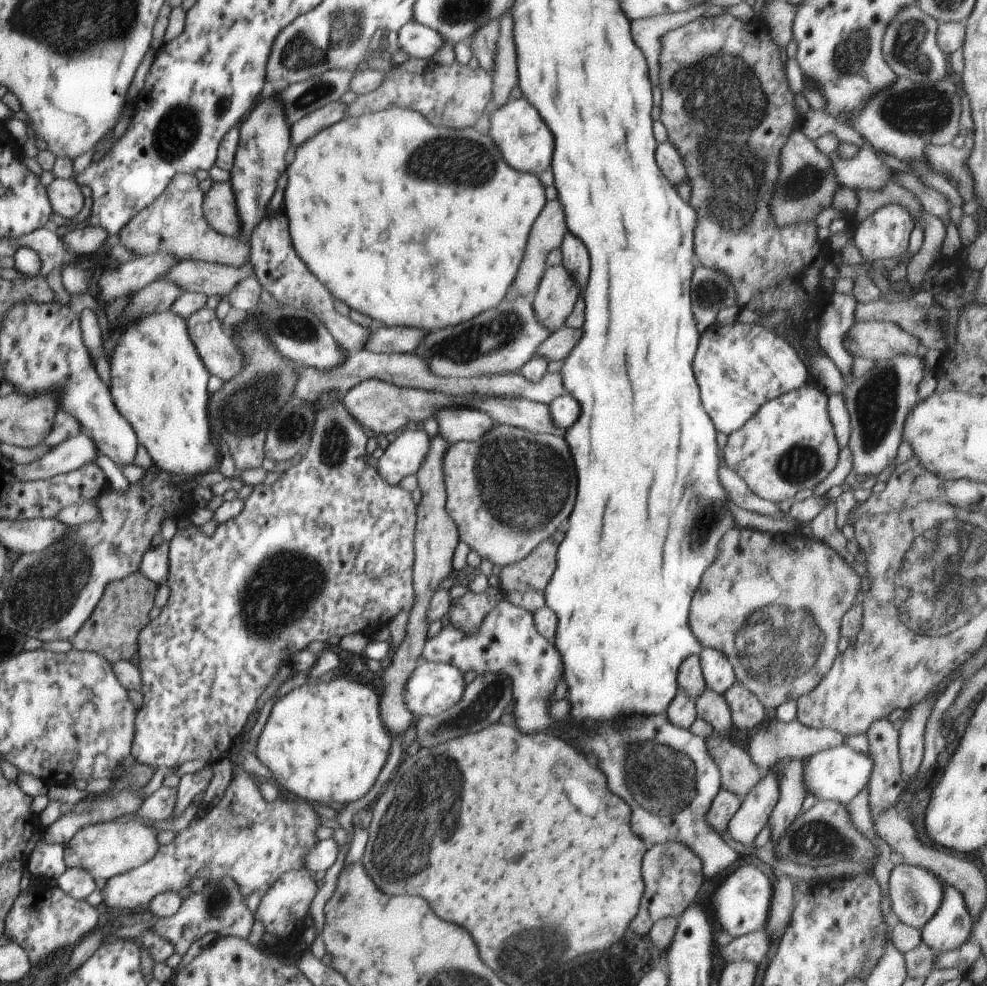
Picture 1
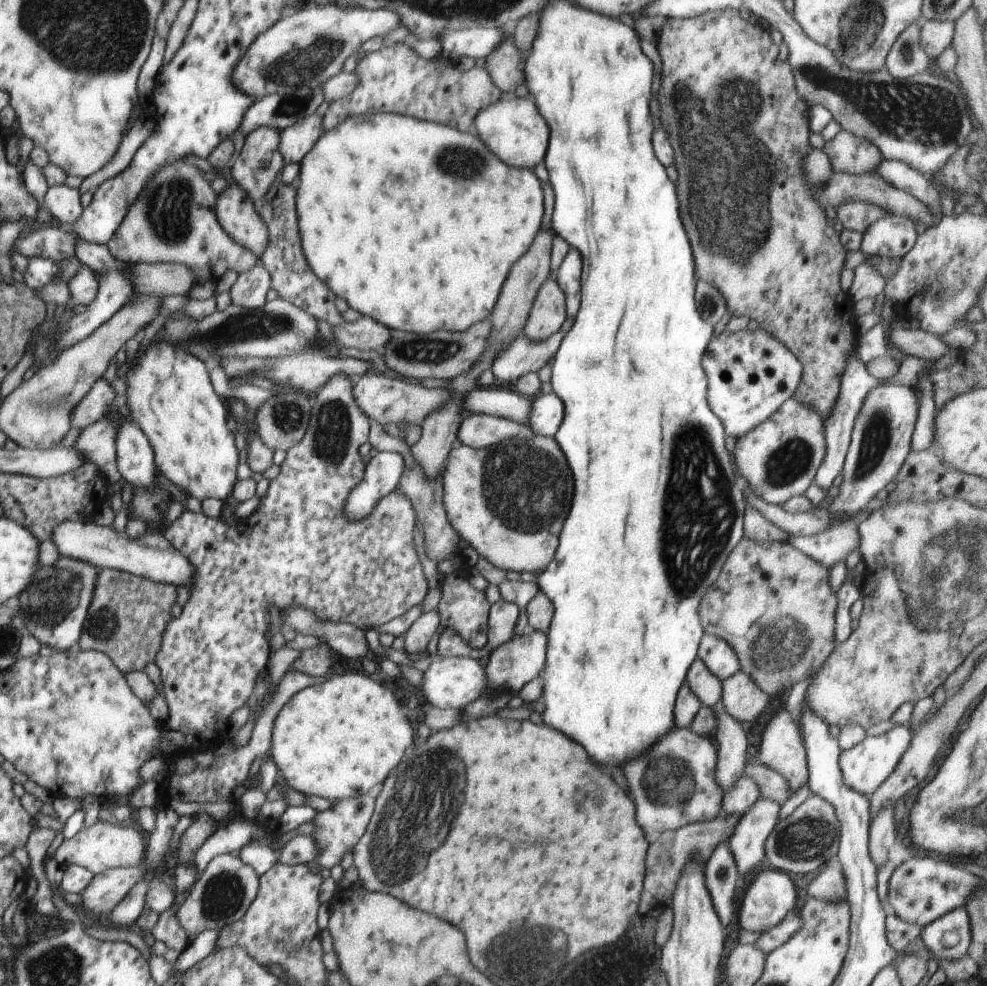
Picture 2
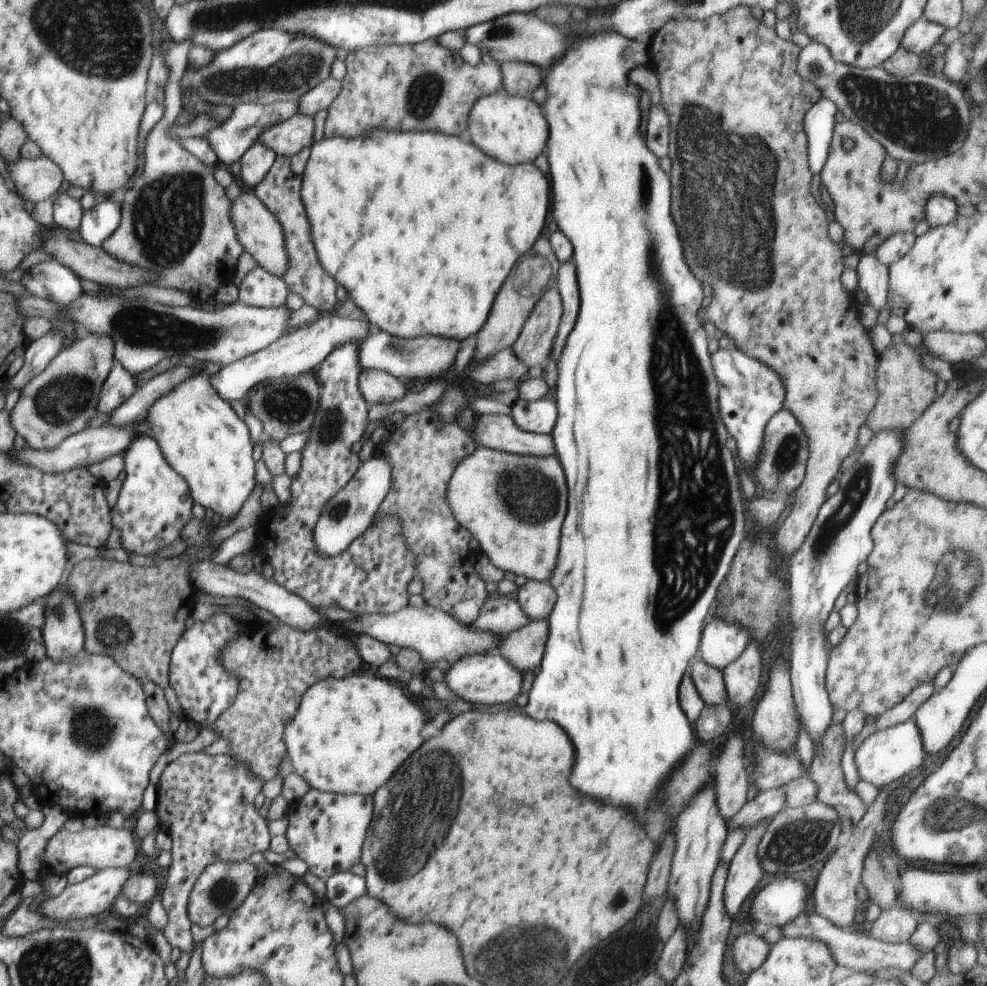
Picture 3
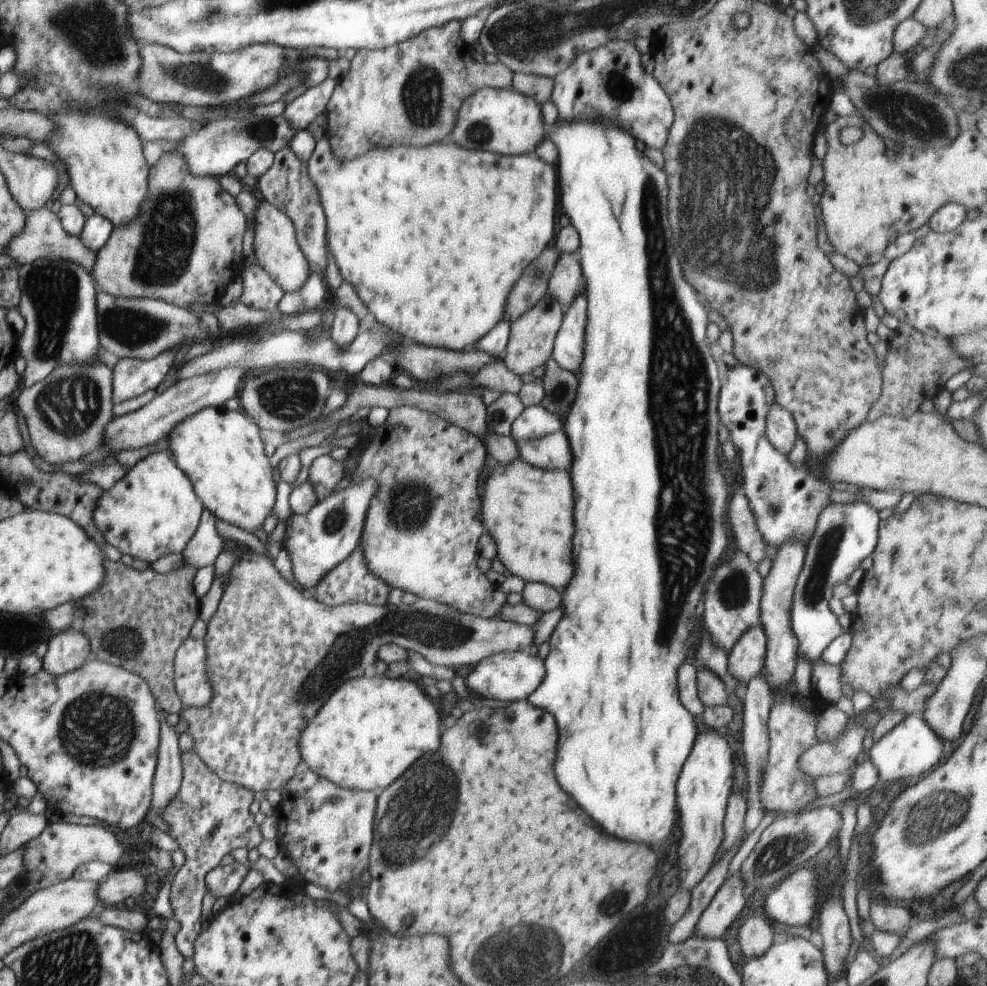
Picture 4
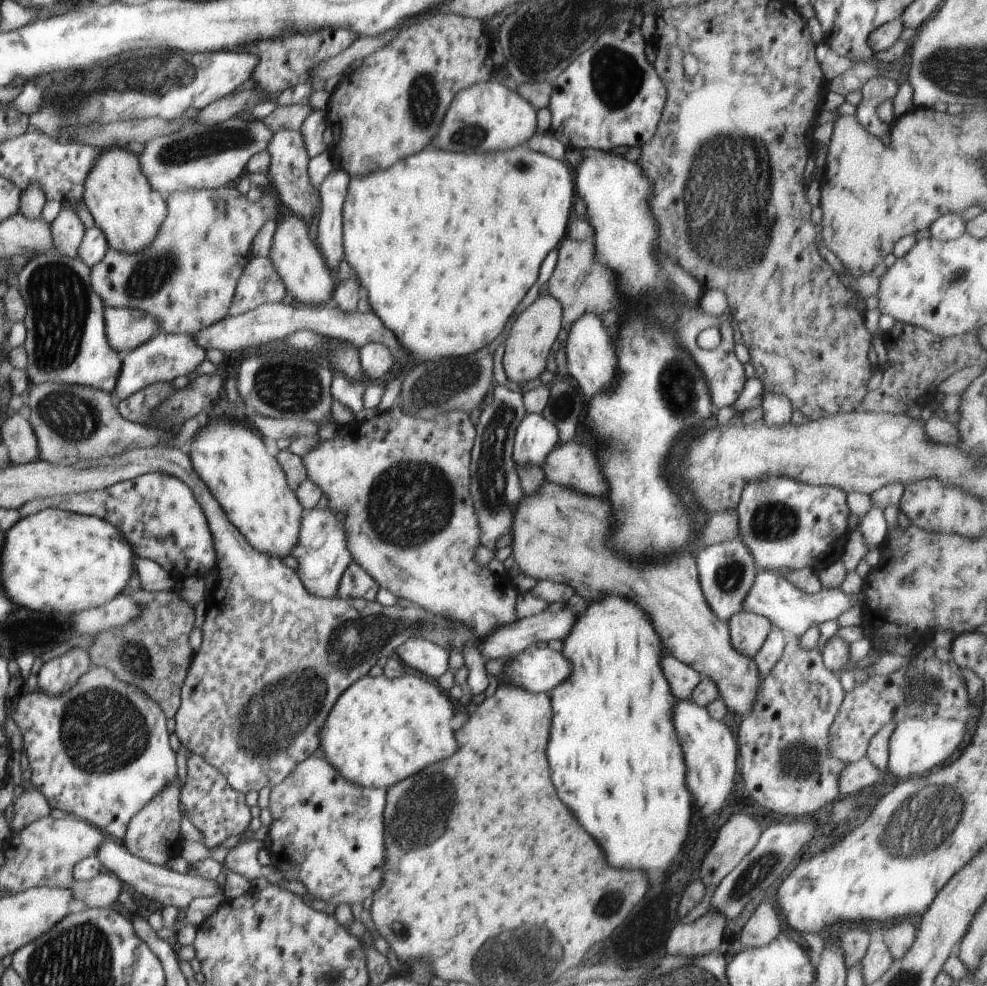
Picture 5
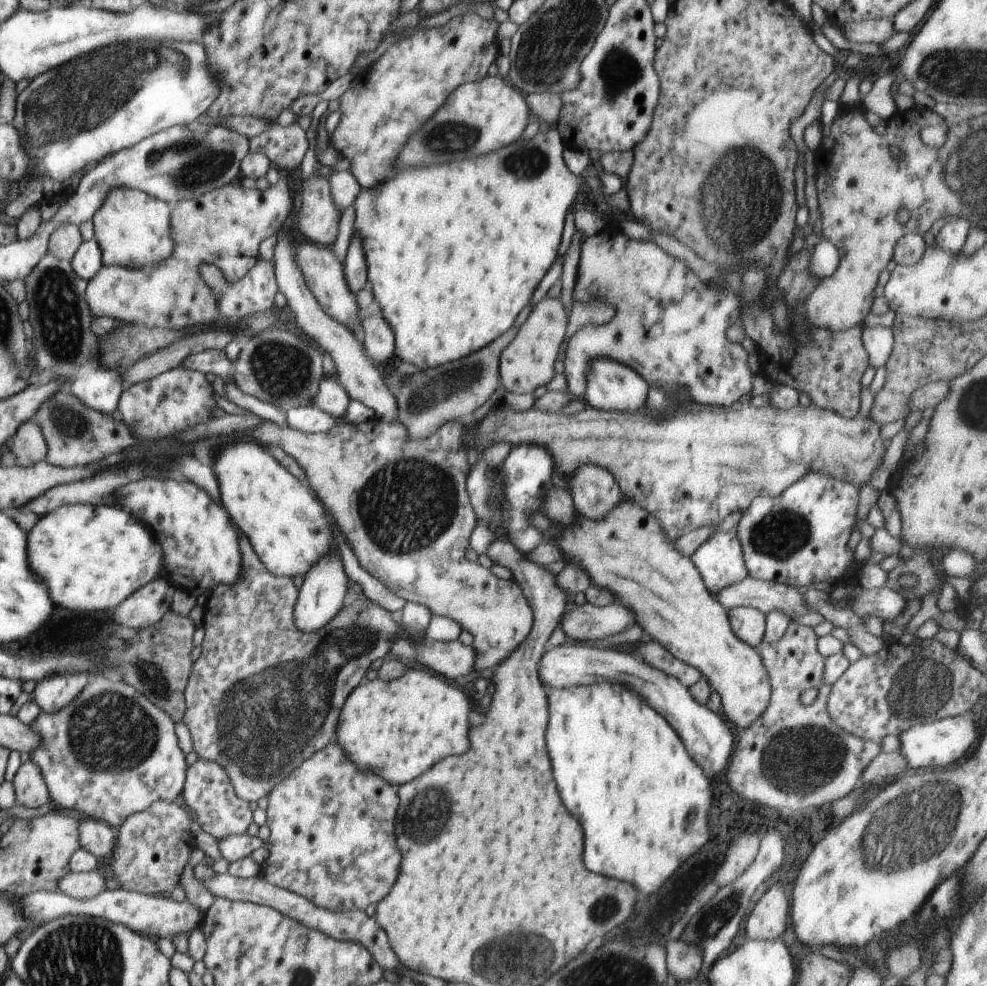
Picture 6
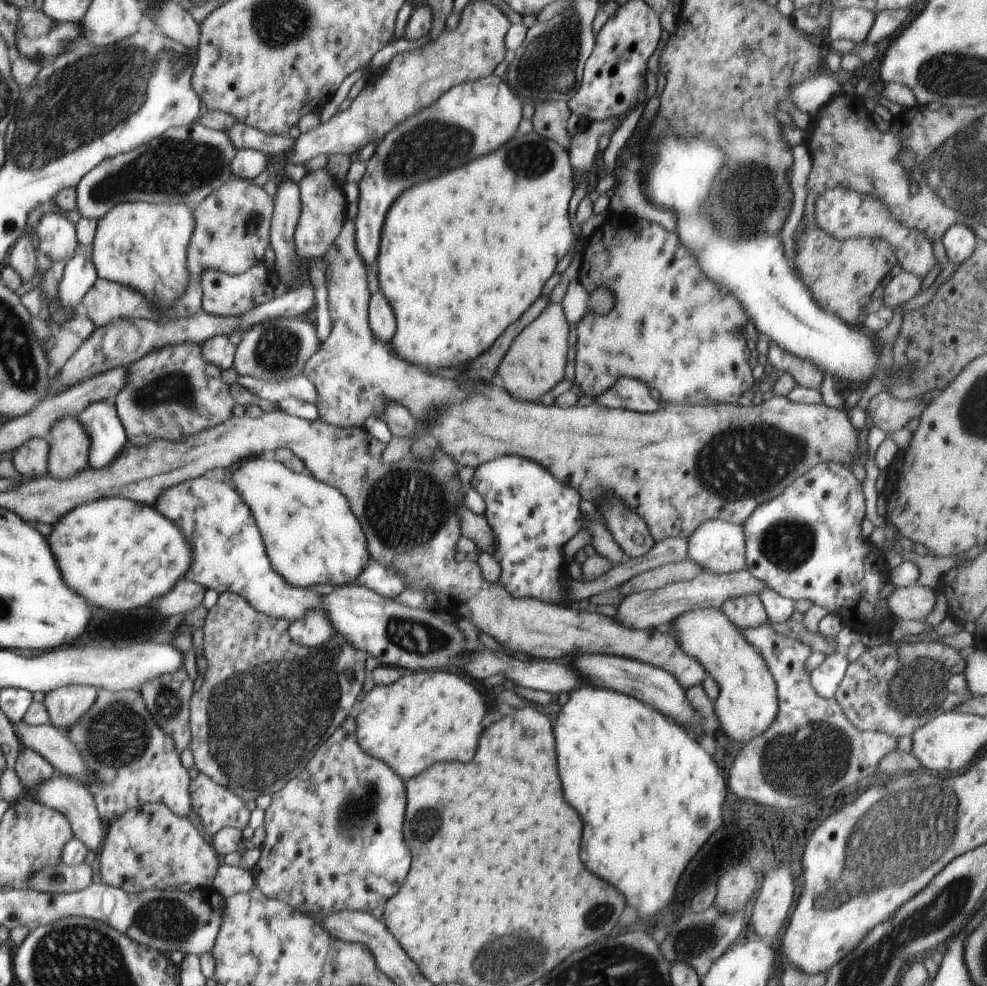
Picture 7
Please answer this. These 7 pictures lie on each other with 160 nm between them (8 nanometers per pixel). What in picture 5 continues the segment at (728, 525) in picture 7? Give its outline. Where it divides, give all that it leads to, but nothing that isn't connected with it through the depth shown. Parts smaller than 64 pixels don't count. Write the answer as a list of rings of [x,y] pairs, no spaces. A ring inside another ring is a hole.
[[[741,539],[708,545],[694,553],[706,602],[718,618],[729,621],[731,616],[743,610],[744,599],[748,596],[758,571],[755,558]]]

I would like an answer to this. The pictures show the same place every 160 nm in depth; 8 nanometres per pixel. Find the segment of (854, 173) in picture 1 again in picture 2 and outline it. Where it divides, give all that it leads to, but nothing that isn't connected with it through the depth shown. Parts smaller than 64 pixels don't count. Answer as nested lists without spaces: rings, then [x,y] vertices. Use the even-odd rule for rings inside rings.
[[[882,159],[874,172],[893,187],[921,200],[930,209],[931,215],[937,218],[937,222],[942,218],[938,201],[942,194],[932,187],[930,177],[910,168],[905,162],[890,159]]]

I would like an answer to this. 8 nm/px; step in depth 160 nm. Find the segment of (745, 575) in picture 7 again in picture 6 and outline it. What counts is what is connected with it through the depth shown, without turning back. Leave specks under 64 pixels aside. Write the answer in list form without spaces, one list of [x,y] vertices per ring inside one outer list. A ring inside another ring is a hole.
[[[750,576],[722,589],[714,598],[727,610],[754,607],[765,615],[777,611],[788,617],[790,622],[802,614],[811,612],[803,591],[787,584],[763,581]],[[582,604],[563,614],[559,623],[566,636],[584,642],[584,640],[596,640],[622,632],[632,620],[634,616],[630,614],[630,610],[618,604],[606,608]]]

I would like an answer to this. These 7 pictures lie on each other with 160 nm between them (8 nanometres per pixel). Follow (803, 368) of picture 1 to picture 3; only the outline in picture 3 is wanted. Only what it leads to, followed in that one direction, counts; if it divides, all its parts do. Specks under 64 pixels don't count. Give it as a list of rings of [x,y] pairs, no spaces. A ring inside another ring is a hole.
[[[720,348],[711,355],[712,367],[714,375],[718,382],[718,405],[719,414],[727,429],[727,434],[734,438],[736,446],[738,446],[738,456],[736,459],[744,466],[749,468],[751,472],[756,470],[756,466],[760,464],[758,456],[762,456],[762,444],[764,444],[764,432],[768,422],[783,408],[786,390],[782,384],[782,378],[778,372],[774,372],[770,366],[766,366],[764,362],[756,360],[753,357],[746,356],[744,352],[740,352],[738,348]]]

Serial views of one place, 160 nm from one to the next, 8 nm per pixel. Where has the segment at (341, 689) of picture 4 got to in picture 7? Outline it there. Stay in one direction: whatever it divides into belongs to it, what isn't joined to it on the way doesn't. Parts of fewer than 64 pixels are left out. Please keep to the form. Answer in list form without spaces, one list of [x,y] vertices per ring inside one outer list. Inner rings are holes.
[[[442,670],[411,671],[392,684],[376,685],[366,693],[360,700],[360,710],[355,717],[355,735],[365,753],[388,764],[402,780],[406,781],[414,774],[432,766],[434,762],[470,762],[478,746],[478,736],[482,732],[484,712],[484,698],[474,688],[474,684],[470,684],[462,676]]]

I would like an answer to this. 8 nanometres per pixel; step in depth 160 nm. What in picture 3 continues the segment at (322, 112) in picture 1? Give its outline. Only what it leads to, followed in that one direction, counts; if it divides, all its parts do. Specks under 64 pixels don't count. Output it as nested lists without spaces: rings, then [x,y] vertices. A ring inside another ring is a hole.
[[[296,113],[292,118],[266,129],[257,139],[272,149],[277,156],[292,158],[302,149],[313,144],[314,119],[310,115]]]

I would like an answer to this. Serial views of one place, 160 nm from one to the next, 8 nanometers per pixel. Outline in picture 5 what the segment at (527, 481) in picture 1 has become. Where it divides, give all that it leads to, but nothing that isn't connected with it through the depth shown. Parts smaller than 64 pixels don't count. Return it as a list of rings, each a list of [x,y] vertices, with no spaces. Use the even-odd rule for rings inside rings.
[[[544,482],[536,494],[524,493],[515,506],[514,522],[512,522],[512,556],[515,566],[520,572],[530,578],[542,580],[554,580],[562,584],[570,584],[576,594],[586,600],[598,600],[602,594],[620,594],[630,596],[634,590],[634,600],[648,612],[652,618],[652,624],[656,632],[660,634],[664,646],[682,660],[684,664],[696,669],[702,677],[711,678],[719,688],[719,696],[727,704],[727,709],[736,712],[740,716],[746,715],[756,702],[760,690],[760,677],[754,659],[742,656],[731,643],[728,632],[728,621],[718,618],[710,605],[704,600],[704,594],[698,584],[697,561],[694,552],[682,552],[680,556],[662,560],[662,562],[648,562],[642,566],[628,564],[622,558],[616,558],[604,544],[604,536],[610,528],[610,504],[602,498],[584,496],[576,490],[570,490],[566,486],[558,486],[552,482]]]

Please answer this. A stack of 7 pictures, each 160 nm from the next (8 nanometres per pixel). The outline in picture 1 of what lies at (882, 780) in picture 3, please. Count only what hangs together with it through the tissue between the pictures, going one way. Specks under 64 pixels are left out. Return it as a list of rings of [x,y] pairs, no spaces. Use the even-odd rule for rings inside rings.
[[[848,744],[809,756],[803,763],[804,790],[812,792],[818,801],[836,801],[847,805],[866,784],[873,770],[873,757],[852,750]]]

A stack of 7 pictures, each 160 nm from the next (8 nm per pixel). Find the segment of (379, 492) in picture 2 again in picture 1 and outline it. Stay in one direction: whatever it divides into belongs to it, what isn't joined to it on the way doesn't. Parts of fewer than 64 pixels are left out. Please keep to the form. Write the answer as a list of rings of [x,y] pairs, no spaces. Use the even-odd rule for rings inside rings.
[[[409,426],[390,443],[379,458],[377,471],[389,485],[398,485],[407,475],[417,474],[431,445],[431,437],[416,426]]]

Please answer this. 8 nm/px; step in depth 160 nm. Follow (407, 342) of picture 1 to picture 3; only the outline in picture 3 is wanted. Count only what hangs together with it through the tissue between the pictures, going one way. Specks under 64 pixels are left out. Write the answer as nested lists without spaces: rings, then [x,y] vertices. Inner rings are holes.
[[[335,312],[324,313],[312,323],[289,330],[267,348],[222,366],[216,374],[207,376],[212,388],[224,401],[240,400],[244,402],[251,391],[266,382],[276,382],[284,376],[297,376],[311,370],[317,370],[330,352],[342,344],[356,342],[358,345],[374,329],[366,320],[340,318]]]

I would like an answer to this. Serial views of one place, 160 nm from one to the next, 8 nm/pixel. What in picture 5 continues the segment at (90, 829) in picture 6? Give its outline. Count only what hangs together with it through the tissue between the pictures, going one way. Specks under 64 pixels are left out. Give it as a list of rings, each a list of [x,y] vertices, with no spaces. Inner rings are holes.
[[[107,838],[100,845],[96,856],[100,859],[103,870],[116,873],[122,882],[132,886],[136,892],[140,892],[140,894],[144,894],[156,902],[162,902],[166,907],[176,906],[176,908],[181,909],[187,907],[196,897],[209,897],[216,893],[224,893],[224,885],[219,887],[216,881],[207,880],[199,874],[174,872],[164,865],[152,864],[130,854],[126,847]]]

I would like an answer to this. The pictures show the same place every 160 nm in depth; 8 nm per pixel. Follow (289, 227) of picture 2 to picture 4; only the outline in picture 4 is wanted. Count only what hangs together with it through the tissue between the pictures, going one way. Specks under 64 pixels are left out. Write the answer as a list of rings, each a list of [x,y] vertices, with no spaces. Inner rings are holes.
[[[285,146],[275,152],[270,170],[257,179],[258,190],[265,200],[285,212],[293,222],[297,243],[309,262],[310,274],[318,273],[322,278],[325,277],[329,257],[326,238],[327,220],[318,191],[314,183],[309,180],[307,162],[302,162],[290,146]]]

